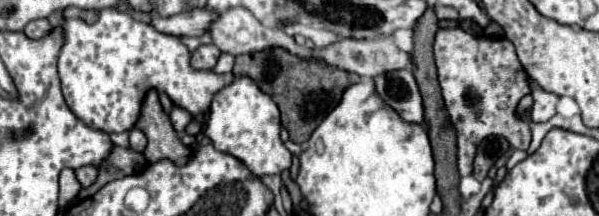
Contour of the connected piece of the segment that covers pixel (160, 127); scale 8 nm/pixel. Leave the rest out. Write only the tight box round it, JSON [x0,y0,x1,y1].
[136,89,192,165]

